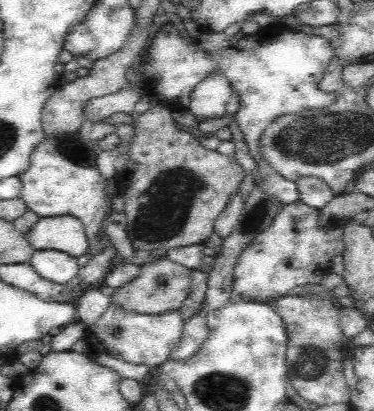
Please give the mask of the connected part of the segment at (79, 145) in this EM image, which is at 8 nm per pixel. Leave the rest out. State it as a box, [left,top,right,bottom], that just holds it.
[18,133,111,256]

